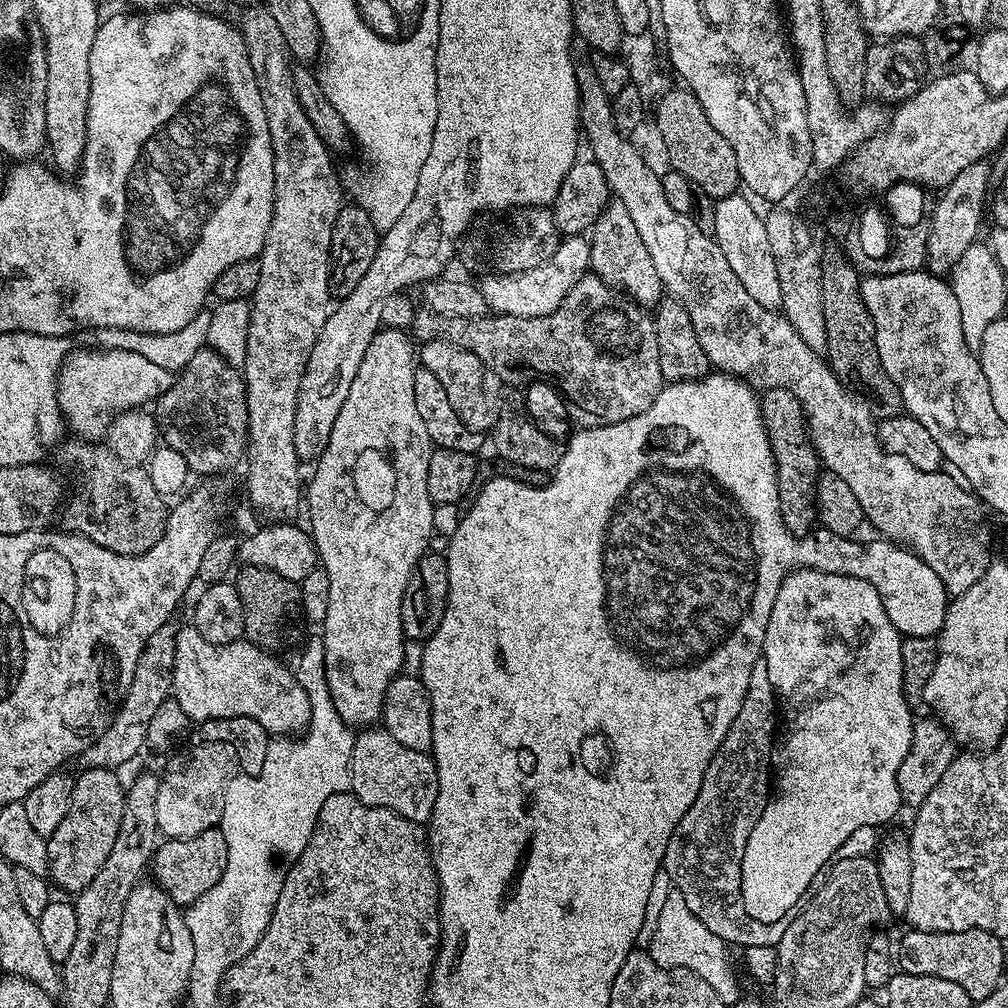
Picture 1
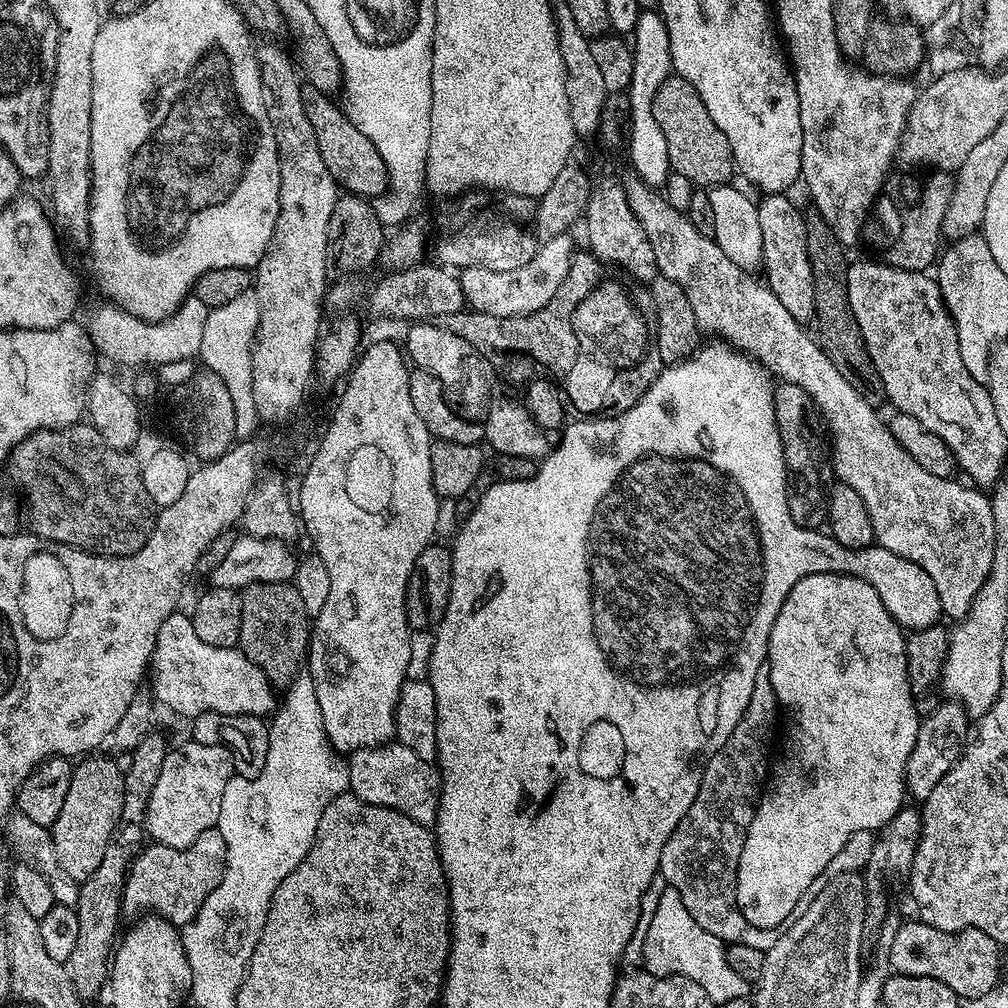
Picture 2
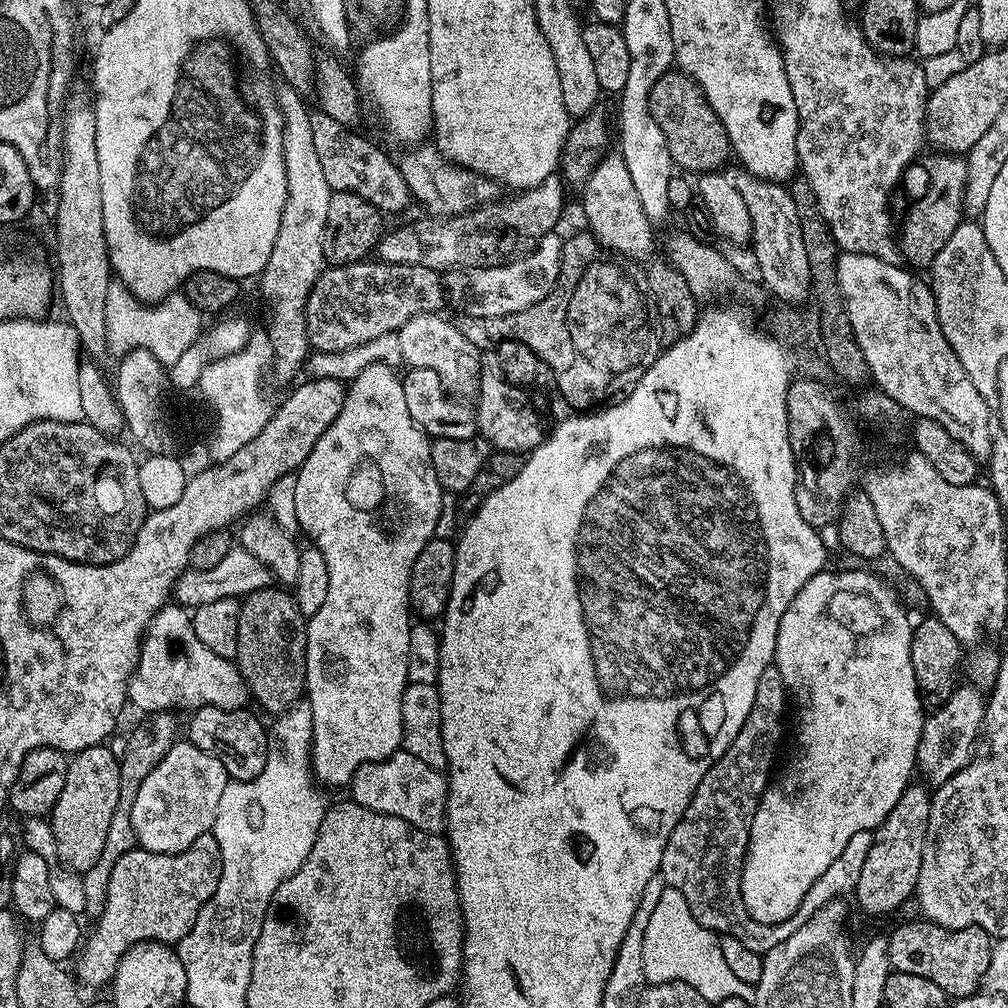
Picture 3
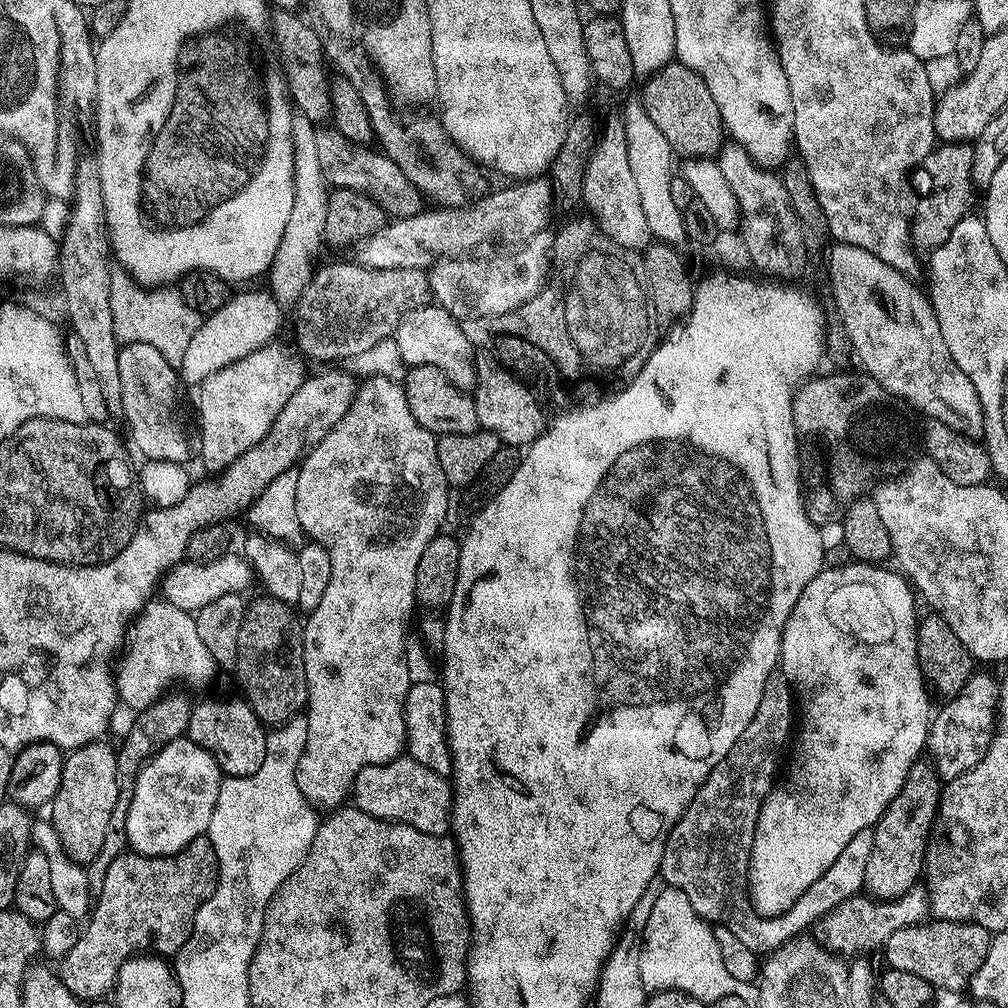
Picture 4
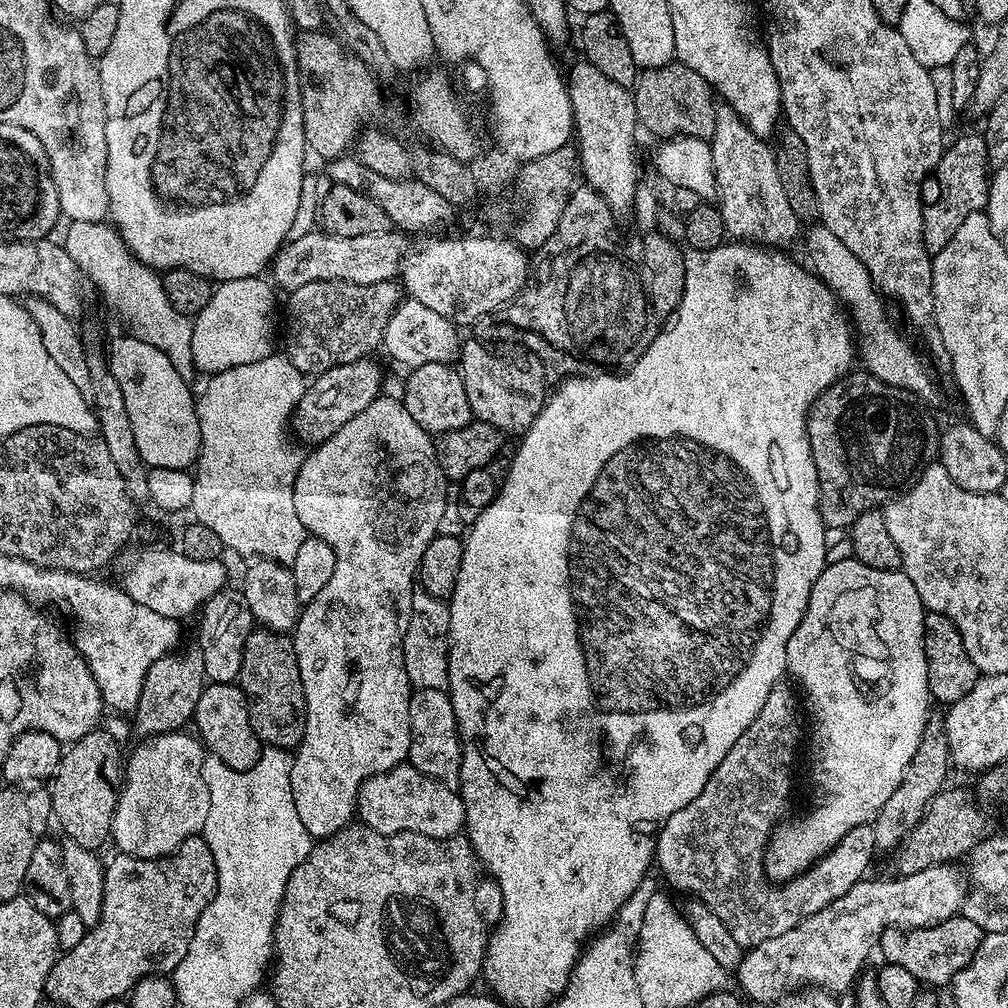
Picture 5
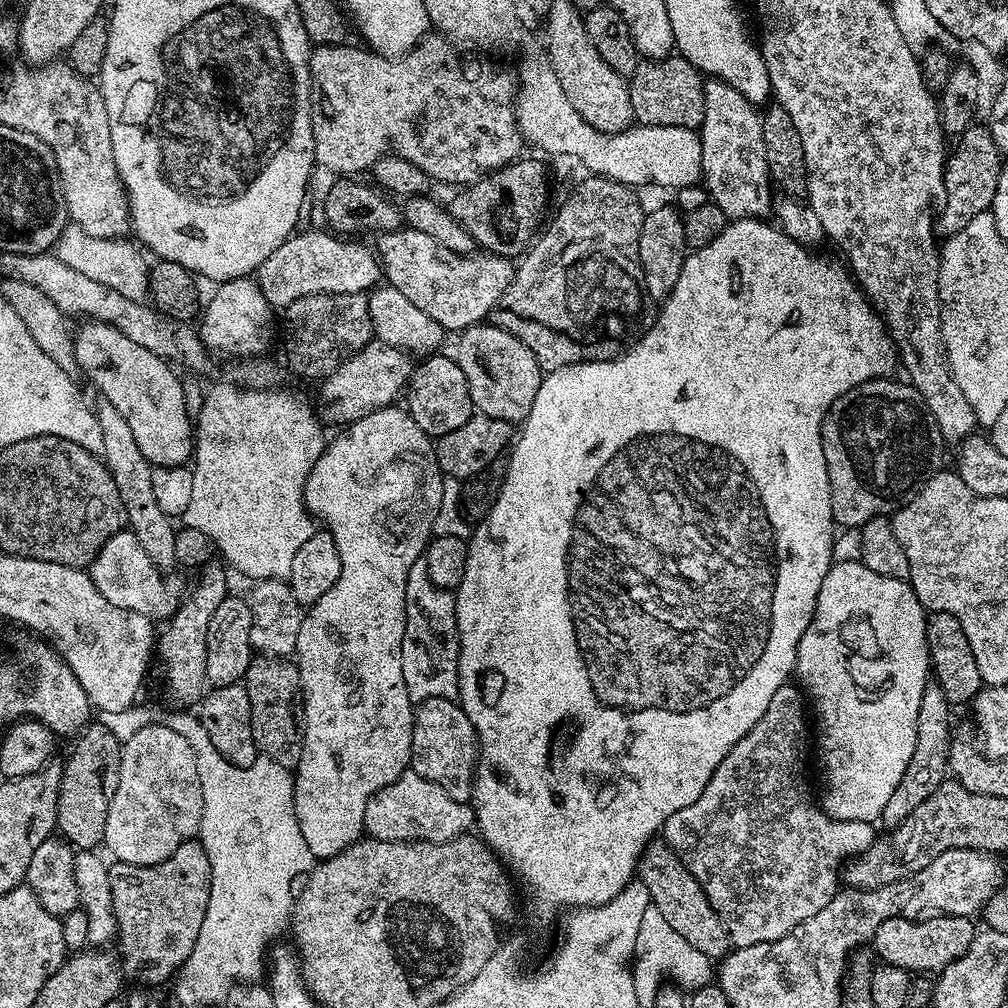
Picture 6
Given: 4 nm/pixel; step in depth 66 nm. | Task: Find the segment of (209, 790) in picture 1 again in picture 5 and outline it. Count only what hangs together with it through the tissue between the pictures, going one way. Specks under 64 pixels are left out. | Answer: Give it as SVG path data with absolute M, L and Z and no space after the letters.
M181 730L141 739L132 757L127 757L122 772L124 789L116 797L110 837L123 855L156 860L170 855L186 838L203 833L212 805L202 778L206 752L195 735L186 733Z

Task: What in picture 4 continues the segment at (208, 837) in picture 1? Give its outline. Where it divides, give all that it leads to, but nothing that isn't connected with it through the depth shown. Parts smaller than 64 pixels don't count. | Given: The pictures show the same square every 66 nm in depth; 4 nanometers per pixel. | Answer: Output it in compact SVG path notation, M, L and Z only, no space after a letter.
M207 835L194 838L181 852L173 856L143 856L131 850L120 853L106 870L102 886L95 893L91 913L83 925L75 946L58 964L60 981L70 994L81 1002L91 1002L104 997L116 987L116 976L123 964L133 956L152 953L161 958L172 958L185 947L193 932L194 918L198 910L204 907L220 880L220 859L214 854L214 846Z

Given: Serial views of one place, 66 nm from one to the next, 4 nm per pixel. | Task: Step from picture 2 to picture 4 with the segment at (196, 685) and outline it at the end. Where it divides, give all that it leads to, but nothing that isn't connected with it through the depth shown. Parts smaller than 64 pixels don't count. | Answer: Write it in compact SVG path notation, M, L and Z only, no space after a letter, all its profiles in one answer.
M163 598L149 599L136 613L126 628L123 652L120 665L114 668L114 685L119 703L132 708L133 713L148 708L171 680L193 680L200 684L218 672L216 663L210 658L210 650L206 650L202 638L198 638L195 615L178 610Z

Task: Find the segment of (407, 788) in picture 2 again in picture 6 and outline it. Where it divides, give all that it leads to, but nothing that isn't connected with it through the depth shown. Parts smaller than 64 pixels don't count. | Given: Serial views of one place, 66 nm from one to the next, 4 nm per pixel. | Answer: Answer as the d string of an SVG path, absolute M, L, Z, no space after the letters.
M410 770L390 782L390 786L382 786L382 790L372 795L366 802L364 815L364 832L371 839L386 842L421 840L441 844L450 838L465 835L473 824L471 803L463 804L450 798L442 786L434 786L434 782L426 782L426 778Z

